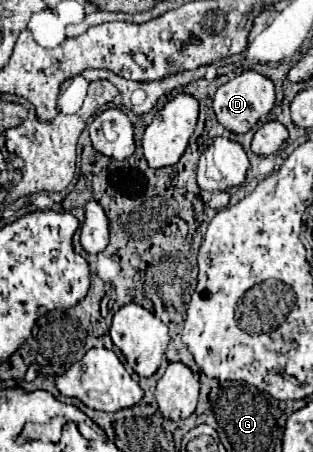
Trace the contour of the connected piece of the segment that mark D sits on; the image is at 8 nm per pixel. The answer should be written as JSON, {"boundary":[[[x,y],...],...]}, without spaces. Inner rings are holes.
{"boundary":[[[248,70],[248,72],[242,72],[240,76],[232,78],[230,82],[226,82],[224,86],[220,86],[216,90],[216,96],[214,96],[214,114],[218,118],[218,122],[234,132],[234,134],[246,134],[250,128],[254,128],[274,106],[274,84],[272,80],[268,80],[266,76],[254,72],[254,70]]]}

